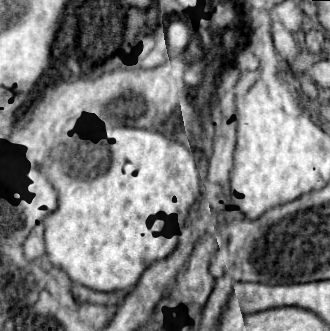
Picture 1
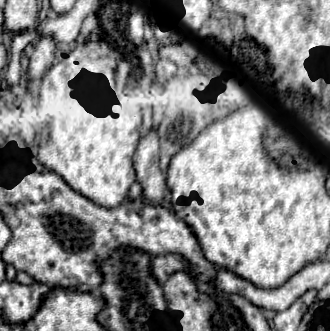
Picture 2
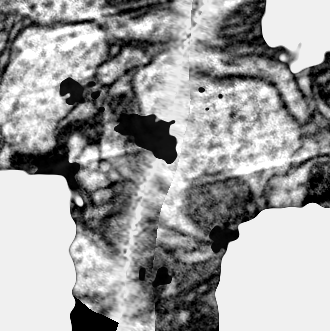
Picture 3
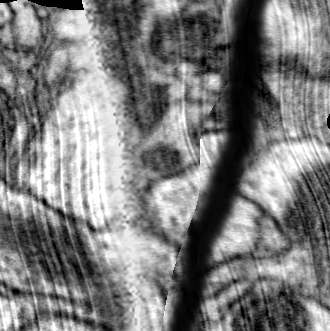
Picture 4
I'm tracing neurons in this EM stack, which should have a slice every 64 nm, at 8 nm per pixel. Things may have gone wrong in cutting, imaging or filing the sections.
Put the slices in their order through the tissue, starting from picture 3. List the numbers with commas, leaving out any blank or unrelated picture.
3, 2, 4, 1

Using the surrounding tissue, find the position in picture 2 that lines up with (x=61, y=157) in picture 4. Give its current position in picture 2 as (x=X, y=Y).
(x=77, y=124)

